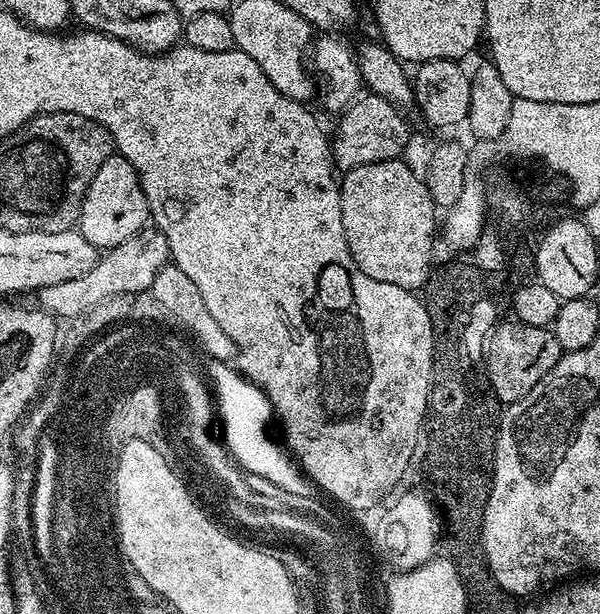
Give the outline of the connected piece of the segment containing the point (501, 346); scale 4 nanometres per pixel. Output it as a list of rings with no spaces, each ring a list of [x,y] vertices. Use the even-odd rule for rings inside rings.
[[[499,322],[485,337],[488,386],[502,405],[509,405],[524,397],[524,393],[528,393],[528,389],[532,389],[532,385],[536,385],[536,381],[540,381],[564,354],[560,341],[556,341],[550,327],[509,322]]]

